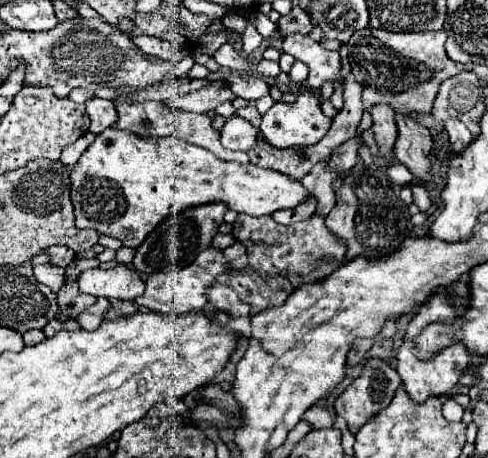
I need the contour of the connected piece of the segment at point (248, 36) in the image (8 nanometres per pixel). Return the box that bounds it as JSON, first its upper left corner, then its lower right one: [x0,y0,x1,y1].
[241,23,261,55]

